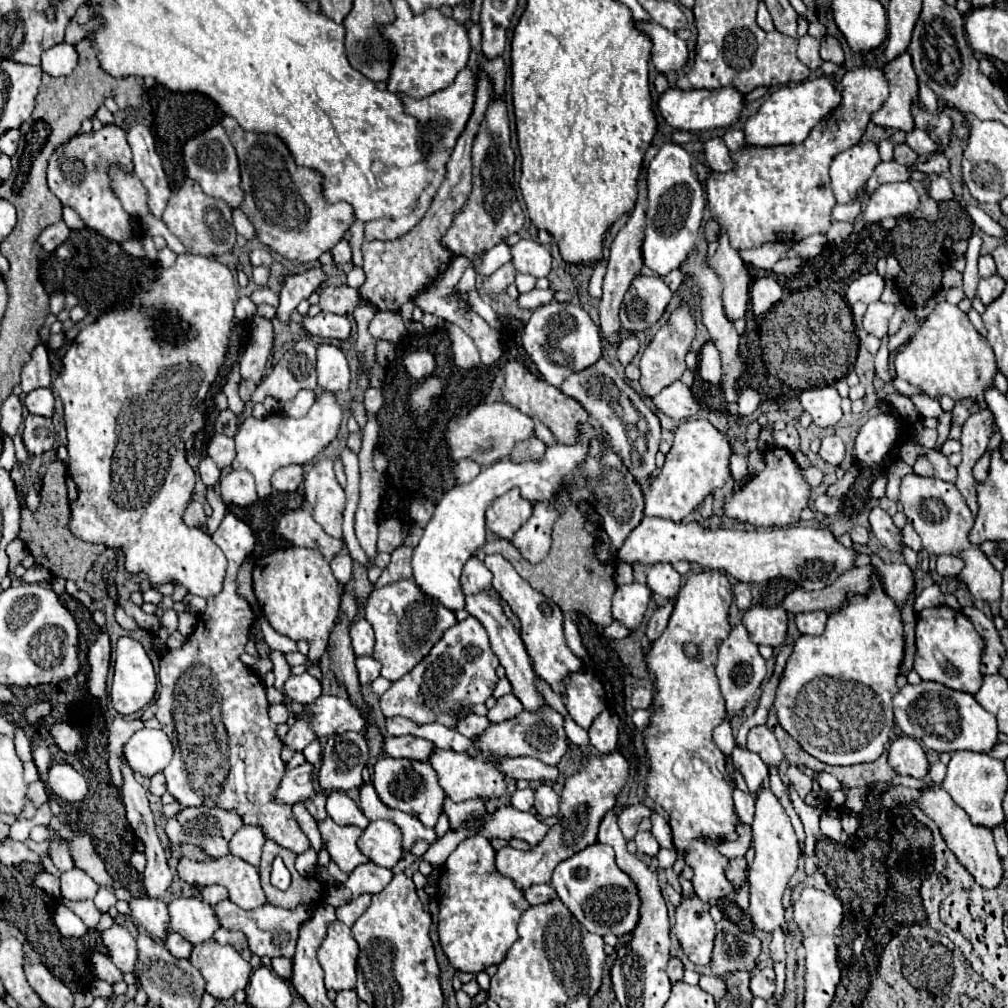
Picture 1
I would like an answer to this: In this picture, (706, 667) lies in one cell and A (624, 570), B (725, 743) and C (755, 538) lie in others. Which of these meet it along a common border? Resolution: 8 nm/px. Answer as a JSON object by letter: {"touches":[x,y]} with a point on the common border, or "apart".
{"A":"apart","B":{"touches":[714,740]},"C":{"touches":[715,569]}}

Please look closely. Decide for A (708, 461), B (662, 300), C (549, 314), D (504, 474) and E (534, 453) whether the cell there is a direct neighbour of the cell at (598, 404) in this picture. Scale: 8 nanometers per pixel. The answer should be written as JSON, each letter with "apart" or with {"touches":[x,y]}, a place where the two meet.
{"A":{"touches":[650,486]},"B":"apart","C":{"touches":[579,372]},"D":{"touches":[627,469]},"E":"apart"}

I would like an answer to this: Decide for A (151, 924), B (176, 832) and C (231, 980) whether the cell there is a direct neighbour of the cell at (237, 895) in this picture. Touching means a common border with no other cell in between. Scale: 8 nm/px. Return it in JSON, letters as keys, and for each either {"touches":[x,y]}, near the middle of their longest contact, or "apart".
{"A":"apart","B":{"touches":[219,857]},"C":"apart"}

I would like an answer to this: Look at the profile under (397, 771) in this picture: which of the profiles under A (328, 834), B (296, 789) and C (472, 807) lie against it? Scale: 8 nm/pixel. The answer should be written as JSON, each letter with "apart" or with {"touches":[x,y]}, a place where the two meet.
{"A":"apart","B":"apart","C":{"touches":[442,804]}}

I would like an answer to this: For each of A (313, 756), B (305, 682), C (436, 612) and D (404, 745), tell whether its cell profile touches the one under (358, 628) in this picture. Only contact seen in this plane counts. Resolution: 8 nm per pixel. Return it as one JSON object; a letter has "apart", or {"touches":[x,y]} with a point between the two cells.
{"A":"apart","B":"apart","C":{"touches":[373,632]},"D":"apart"}

